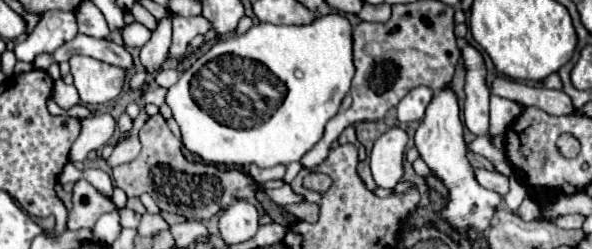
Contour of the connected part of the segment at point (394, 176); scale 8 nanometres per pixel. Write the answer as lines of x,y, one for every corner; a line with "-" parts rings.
399,127
389,129
375,141
371,151
371,173
377,187
393,189
403,179
403,153
407,133

